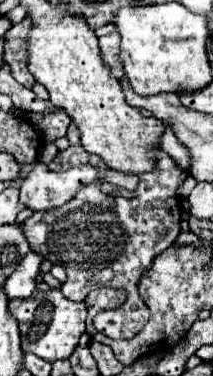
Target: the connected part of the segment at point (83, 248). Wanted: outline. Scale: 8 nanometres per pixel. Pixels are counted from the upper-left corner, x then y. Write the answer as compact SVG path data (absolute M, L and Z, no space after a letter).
M156 149L156 161L158 167L154 171L138 175L140 185L134 199L108 197L100 191L100 183L94 183L82 187L66 205L34 213L18 225L32 251L66 269L68 281L62 285L64 297L84 301L96 287L126 289L124 305L94 319L96 329L110 339L132 339L148 323L150 311L138 295L138 281L150 269L154 257L168 249L180 233L182 205L176 189L188 173L162 149Z

